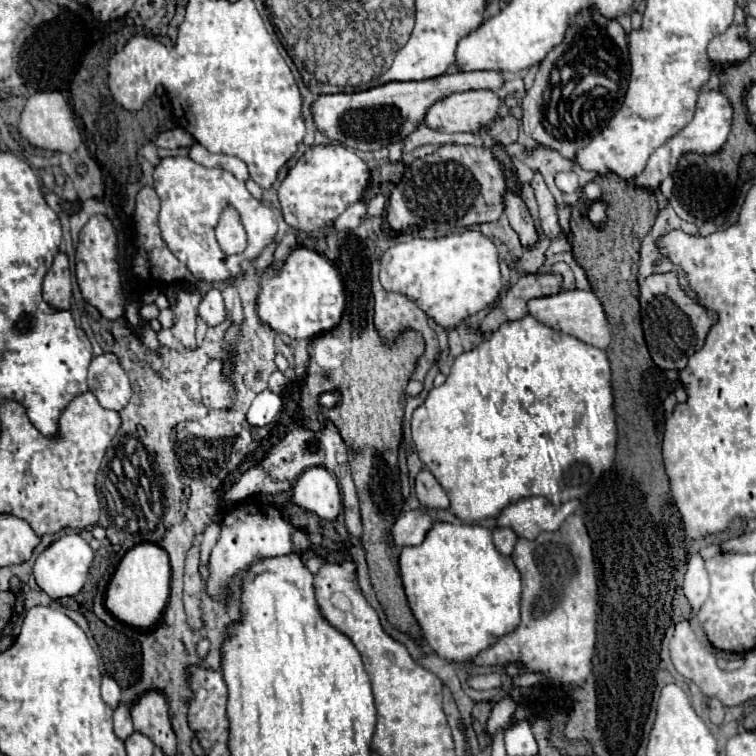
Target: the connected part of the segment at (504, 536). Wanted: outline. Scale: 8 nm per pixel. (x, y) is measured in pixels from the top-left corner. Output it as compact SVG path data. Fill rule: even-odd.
M496 528L494 530L494 546L504 556L512 554L516 540L518 540L518 536L510 528Z

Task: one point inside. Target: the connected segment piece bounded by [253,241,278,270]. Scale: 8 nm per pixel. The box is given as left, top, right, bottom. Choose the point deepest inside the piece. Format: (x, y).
(265, 259)

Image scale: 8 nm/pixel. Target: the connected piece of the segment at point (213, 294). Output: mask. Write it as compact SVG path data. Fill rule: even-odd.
M210 288L200 304L198 304L198 316L208 324L208 326L216 326L218 324L218 312L224 310L224 300L218 288Z

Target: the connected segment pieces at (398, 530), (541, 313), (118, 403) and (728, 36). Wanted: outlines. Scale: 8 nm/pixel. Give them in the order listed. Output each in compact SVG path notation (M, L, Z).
M422 510L404 512L398 516L398 520L392 526L392 540L398 548L416 546L424 540L430 526L432 526L432 520Z
M562 290L554 296L534 298L528 302L528 314L534 316L538 322L546 324L548 328L562 332L562 334L568 334L568 336L574 336L584 344L590 344L590 346L596 346L602 350L610 344L610 330L608 330L608 322L604 316L604 308L592 290L588 290L588 292Z
M112 352L92 358L88 368L88 386L98 402L108 410L122 410L132 396L128 376Z
M732 24L724 34L718 34L710 46L708 56L716 64L734 64L750 56L750 44L746 40L746 24Z

